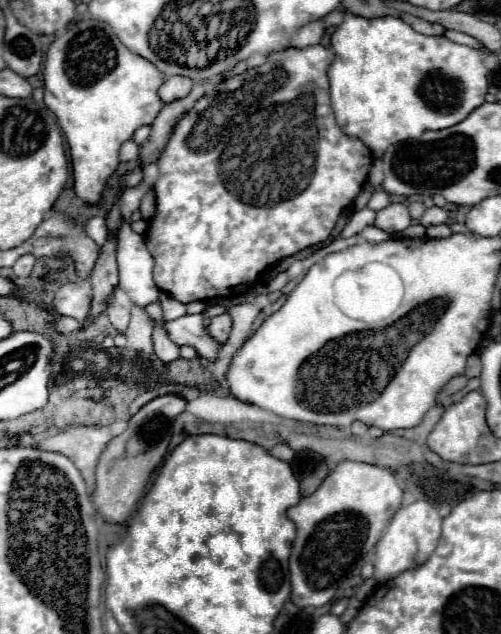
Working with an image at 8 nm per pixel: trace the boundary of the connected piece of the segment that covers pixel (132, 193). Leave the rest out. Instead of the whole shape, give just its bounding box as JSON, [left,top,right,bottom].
[120,187,144,221]

